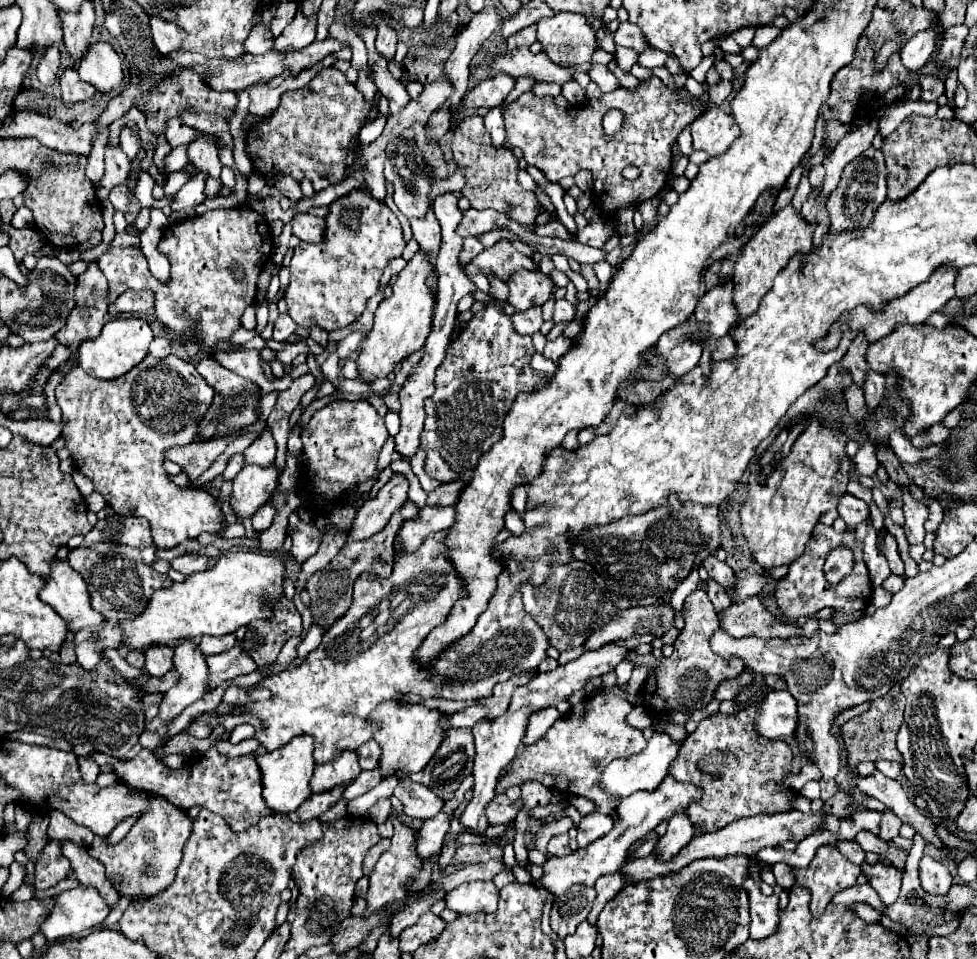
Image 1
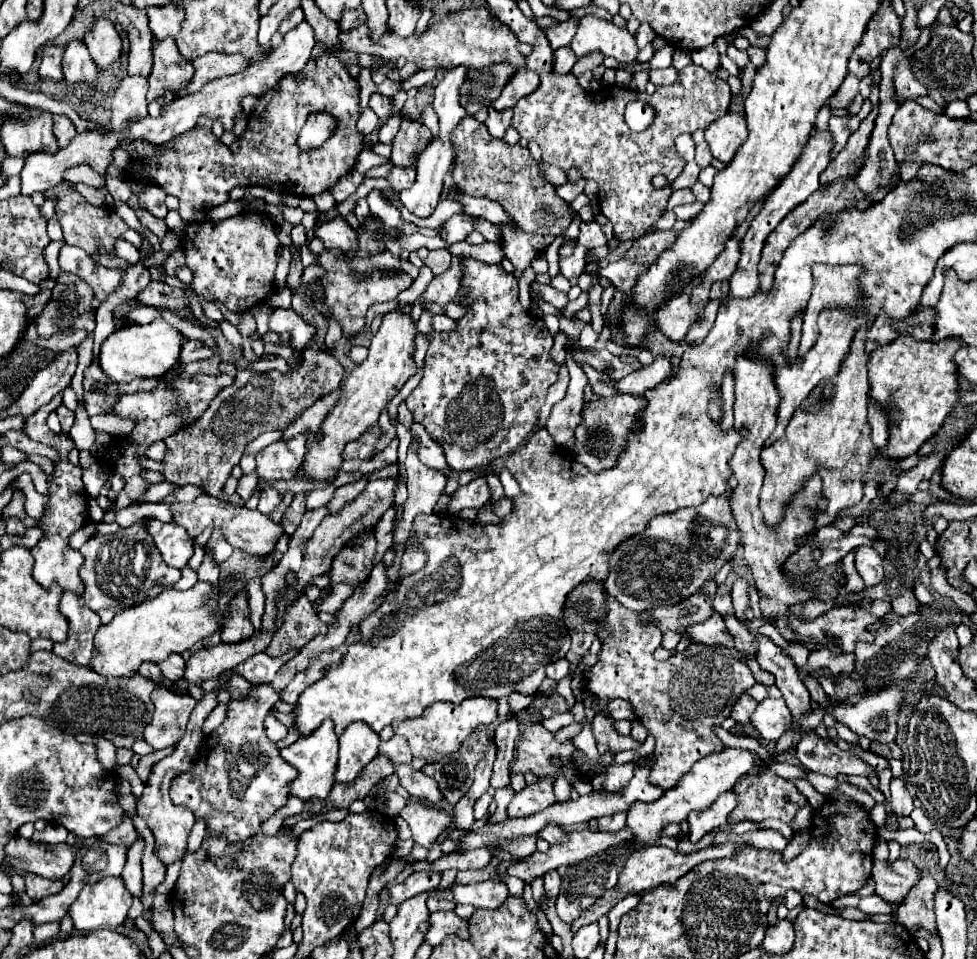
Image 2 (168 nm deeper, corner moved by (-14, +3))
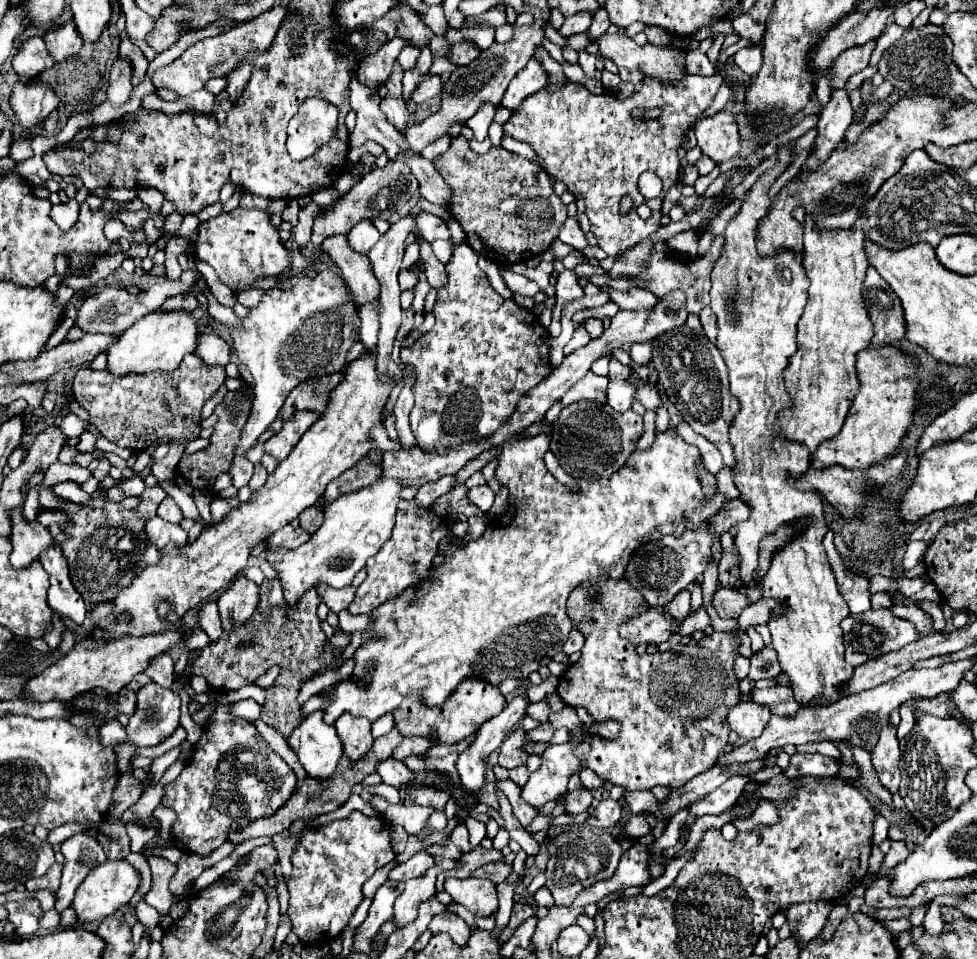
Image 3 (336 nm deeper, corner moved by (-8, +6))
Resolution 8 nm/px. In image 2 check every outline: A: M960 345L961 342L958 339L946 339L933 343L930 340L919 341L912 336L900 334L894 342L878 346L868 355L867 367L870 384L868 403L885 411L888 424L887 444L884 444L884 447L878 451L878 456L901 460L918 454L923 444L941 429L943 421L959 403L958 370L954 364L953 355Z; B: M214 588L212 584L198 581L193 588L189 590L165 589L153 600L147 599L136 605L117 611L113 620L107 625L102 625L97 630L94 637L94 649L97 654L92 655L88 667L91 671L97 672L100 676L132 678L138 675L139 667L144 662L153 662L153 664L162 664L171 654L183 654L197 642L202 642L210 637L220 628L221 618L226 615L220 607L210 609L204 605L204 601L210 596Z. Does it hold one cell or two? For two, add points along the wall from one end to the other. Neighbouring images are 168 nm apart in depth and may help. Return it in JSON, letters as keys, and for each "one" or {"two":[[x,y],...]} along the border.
{"A":"one","B":"one"}

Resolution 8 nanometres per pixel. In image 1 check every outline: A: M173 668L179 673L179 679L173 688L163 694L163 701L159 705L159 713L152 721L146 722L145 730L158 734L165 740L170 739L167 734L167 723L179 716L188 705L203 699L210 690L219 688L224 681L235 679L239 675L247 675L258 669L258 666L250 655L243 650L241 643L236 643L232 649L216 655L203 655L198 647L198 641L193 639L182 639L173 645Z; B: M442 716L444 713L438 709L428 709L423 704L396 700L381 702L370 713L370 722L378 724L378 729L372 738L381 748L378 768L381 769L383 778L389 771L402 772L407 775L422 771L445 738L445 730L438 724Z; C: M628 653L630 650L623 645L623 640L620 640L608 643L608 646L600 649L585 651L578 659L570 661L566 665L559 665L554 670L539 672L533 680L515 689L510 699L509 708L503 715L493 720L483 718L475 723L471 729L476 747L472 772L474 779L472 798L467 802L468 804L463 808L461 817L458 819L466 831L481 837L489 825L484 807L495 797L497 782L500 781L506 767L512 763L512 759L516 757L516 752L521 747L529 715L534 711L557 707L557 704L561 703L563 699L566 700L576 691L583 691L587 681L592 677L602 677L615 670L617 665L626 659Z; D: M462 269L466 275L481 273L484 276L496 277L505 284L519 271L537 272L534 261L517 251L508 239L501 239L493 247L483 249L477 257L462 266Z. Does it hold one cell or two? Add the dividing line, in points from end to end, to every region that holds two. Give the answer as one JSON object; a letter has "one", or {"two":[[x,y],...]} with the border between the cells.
{"A":{"two":[[206,656],[205,662],[209,673],[208,687],[210,689]]},"B":"one","C":"one","D":"one"}

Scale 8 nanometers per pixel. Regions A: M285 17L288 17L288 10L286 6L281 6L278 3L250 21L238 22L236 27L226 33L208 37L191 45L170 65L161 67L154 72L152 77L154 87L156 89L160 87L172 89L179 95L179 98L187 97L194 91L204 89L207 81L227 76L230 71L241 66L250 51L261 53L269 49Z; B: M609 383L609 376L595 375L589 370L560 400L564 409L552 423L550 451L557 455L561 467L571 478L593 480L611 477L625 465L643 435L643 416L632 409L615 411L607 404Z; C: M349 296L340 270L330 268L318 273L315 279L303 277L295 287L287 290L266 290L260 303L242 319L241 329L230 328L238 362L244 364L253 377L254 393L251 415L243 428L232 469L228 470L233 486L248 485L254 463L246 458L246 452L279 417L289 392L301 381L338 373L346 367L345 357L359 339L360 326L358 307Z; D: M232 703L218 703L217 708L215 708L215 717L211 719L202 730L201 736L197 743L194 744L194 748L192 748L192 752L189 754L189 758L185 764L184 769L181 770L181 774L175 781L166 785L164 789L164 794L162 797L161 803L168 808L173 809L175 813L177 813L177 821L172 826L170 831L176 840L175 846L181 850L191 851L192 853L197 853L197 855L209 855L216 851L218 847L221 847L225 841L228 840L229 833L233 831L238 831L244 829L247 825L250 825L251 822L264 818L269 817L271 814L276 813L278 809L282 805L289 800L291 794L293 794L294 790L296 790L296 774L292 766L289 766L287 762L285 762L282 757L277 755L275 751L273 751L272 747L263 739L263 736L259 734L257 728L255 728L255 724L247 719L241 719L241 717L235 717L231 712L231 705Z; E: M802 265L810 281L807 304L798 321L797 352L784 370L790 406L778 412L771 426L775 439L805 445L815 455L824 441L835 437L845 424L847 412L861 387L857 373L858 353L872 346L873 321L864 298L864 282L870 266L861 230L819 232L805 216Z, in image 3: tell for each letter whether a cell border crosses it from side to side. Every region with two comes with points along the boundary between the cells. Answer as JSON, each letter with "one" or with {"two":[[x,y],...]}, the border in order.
{"A":"one","B":{"two":[[606,404],[596,400],[582,399],[564,406]]},"C":"one","D":"one","E":"one"}

